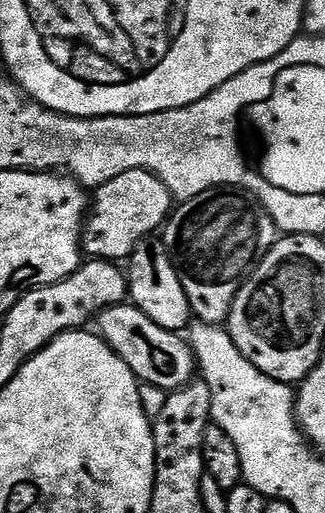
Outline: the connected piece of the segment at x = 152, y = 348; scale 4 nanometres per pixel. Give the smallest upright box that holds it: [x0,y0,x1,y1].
[97,304,197,392]

